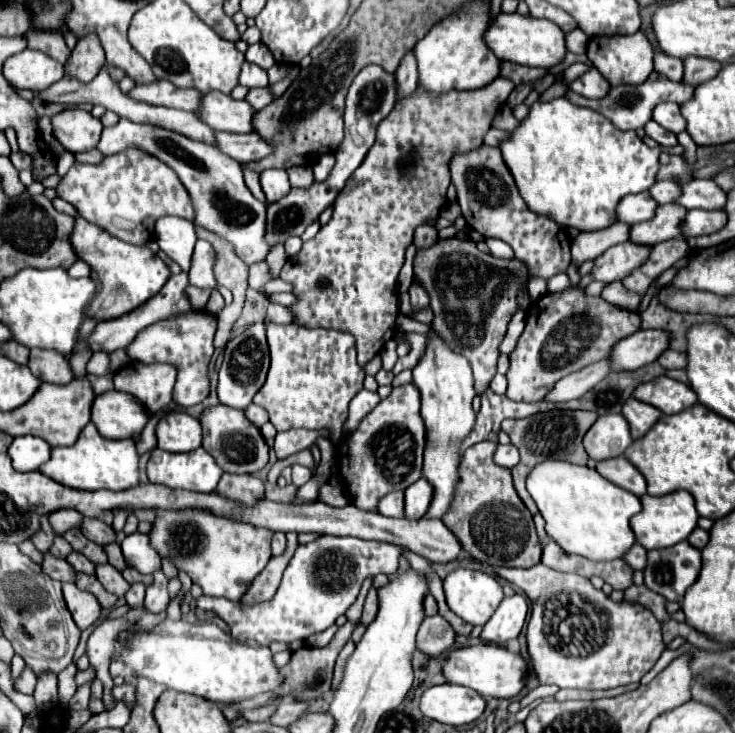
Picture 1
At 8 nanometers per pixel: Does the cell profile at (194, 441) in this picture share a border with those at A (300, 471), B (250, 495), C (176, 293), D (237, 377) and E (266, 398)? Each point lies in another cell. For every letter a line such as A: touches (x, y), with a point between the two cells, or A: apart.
A: apart
B: apart
C: apart
D: apart
E: apart

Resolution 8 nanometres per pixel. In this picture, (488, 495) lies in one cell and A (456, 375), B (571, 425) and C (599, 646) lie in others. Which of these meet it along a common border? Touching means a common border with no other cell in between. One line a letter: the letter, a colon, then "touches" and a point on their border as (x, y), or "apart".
A: touches (457, 485)
B: touches (518, 494)
C: touches (516, 567)

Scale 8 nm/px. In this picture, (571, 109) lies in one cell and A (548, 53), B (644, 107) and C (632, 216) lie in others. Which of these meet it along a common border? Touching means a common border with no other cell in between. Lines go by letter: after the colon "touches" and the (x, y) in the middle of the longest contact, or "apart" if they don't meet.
A: apart
B: touches (599, 113)
C: touches (622, 197)

